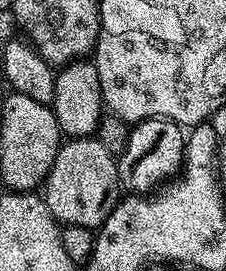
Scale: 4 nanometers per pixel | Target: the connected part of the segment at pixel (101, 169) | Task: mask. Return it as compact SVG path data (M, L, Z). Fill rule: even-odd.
M97 136L63 141L44 183L46 207L62 226L97 228L120 200L118 163Z

